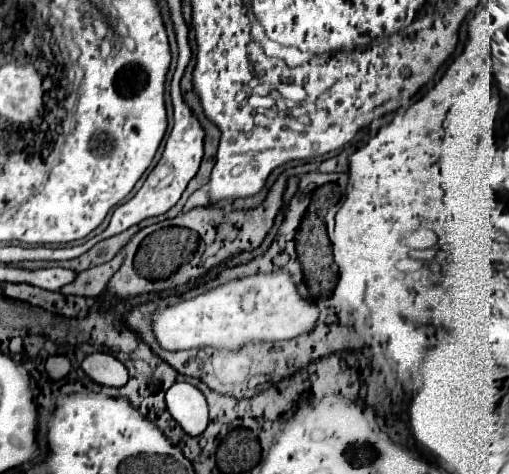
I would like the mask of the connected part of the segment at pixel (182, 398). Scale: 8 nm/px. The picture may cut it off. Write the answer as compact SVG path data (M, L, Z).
M181 381L175 383L171 389L167 389L165 405L171 417L189 437L199 437L205 431L209 423L207 401L203 393L191 383Z

